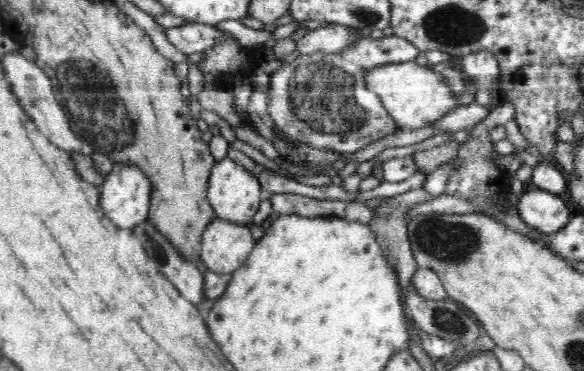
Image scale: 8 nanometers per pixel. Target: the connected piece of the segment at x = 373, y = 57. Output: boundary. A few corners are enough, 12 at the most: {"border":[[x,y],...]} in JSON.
{"border":[[393,34],[282,59],[269,117],[353,153],[399,131],[367,70],[415,61]]}

